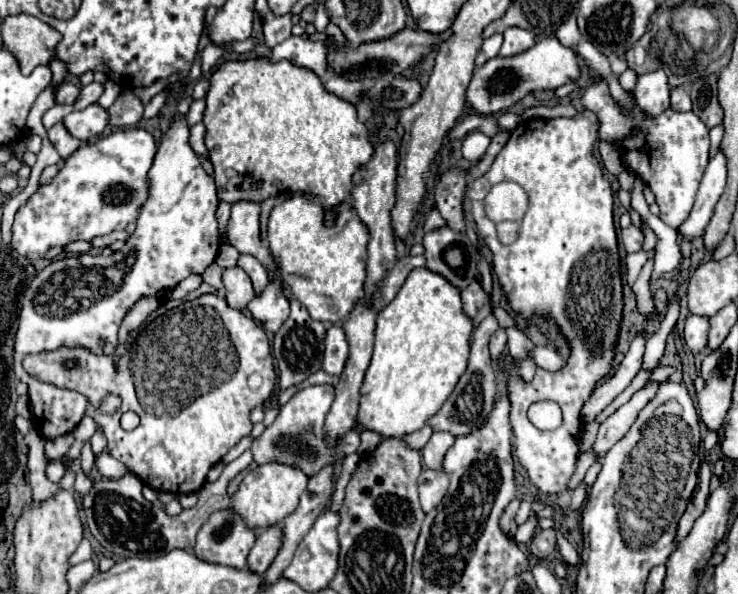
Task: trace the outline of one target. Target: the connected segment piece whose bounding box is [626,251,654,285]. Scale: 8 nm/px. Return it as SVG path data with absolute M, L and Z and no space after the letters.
M638 251L638 253L630 253L626 257L626 267L628 267L628 275L626 275L626 281L628 285L632 285L642 269L642 265L646 263L646 259L654 257L654 251Z

